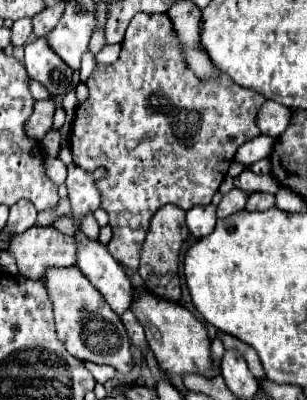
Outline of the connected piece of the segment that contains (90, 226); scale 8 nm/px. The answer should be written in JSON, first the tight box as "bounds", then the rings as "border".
{"bounds":[80,214,100,238],"border":[[[90,214],[90,216],[86,216],[86,218],[82,218],[80,220],[80,226],[82,226],[82,232],[86,232],[90,238],[98,238],[98,230],[100,230],[100,226],[96,224],[96,218]]]}

